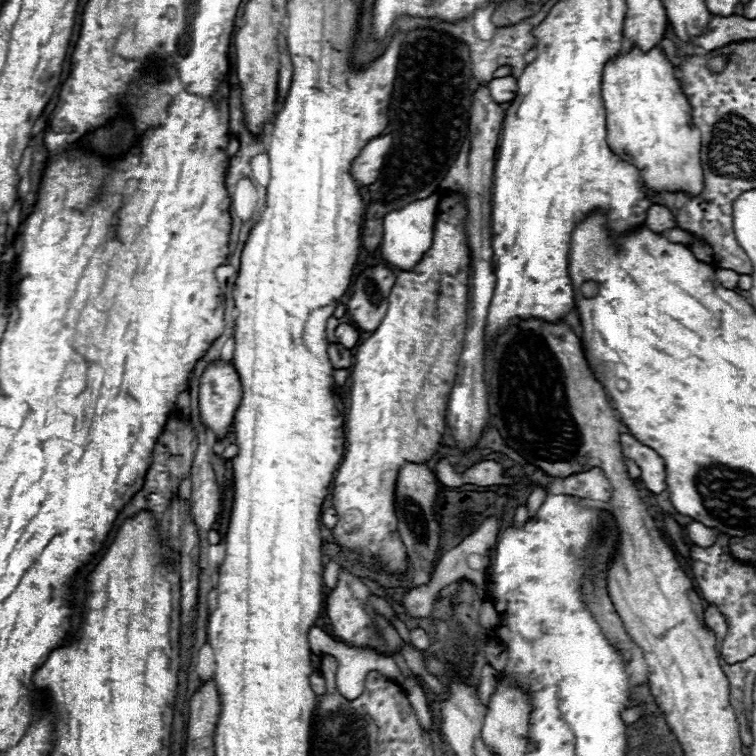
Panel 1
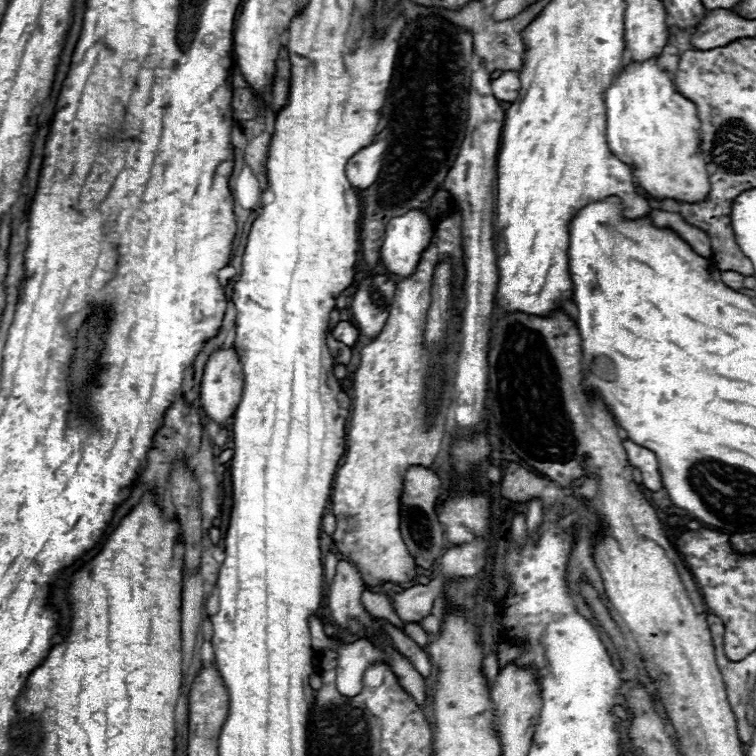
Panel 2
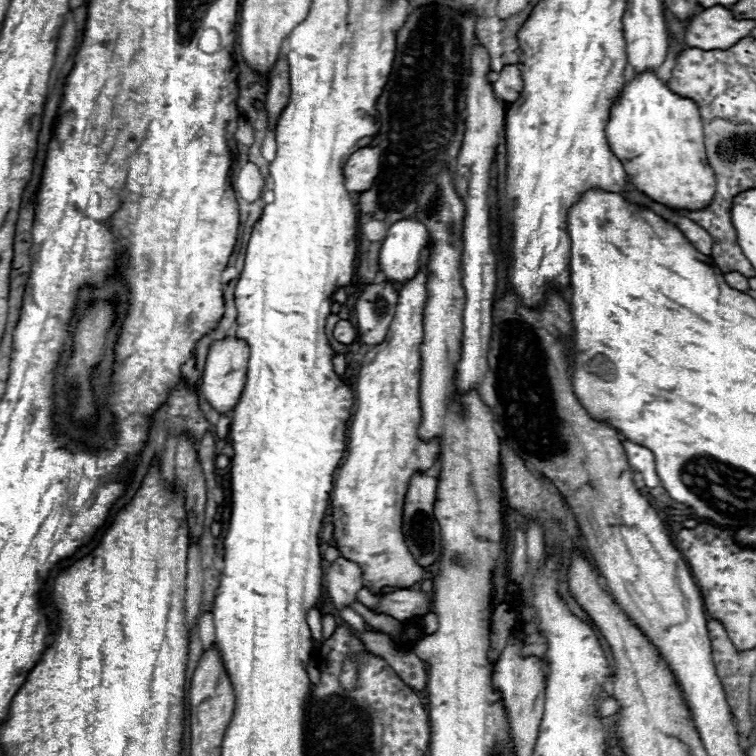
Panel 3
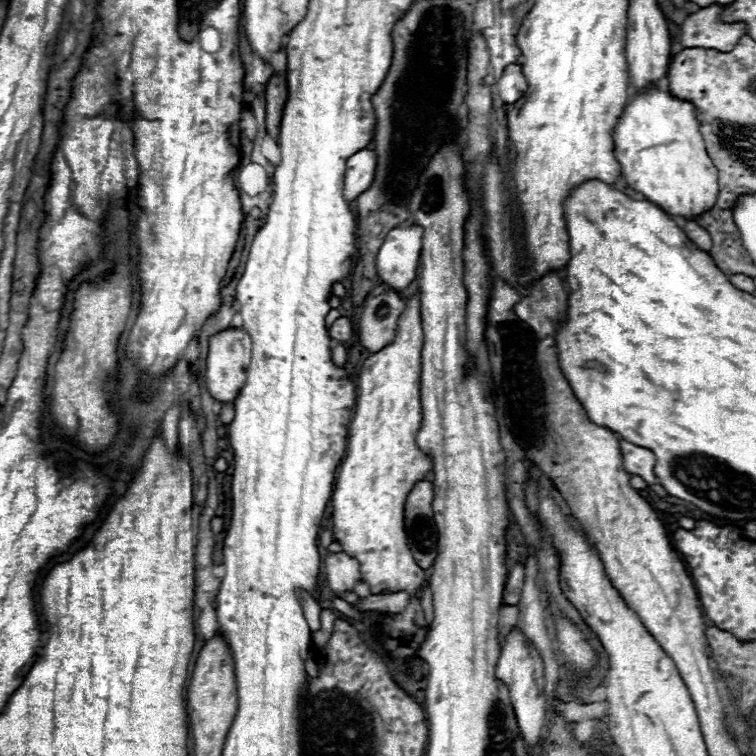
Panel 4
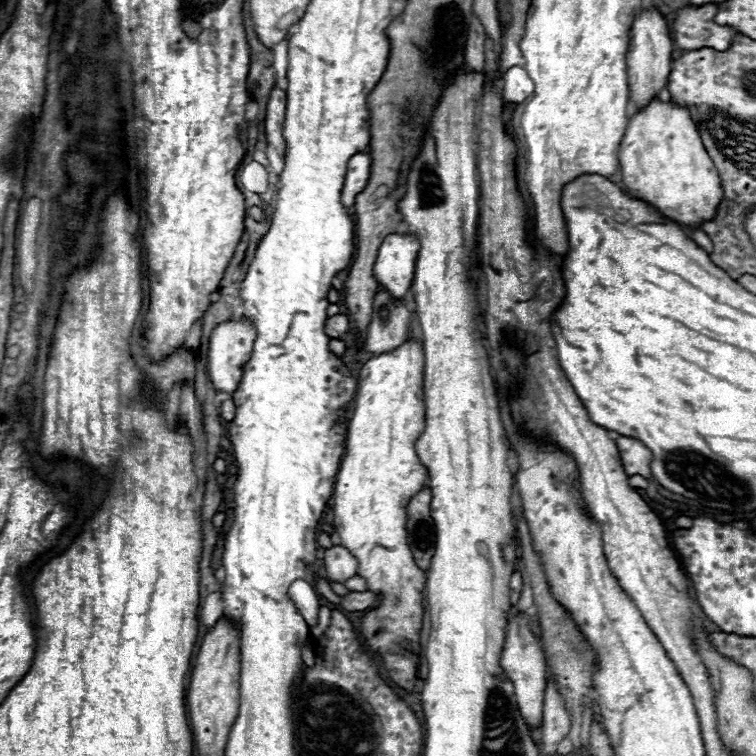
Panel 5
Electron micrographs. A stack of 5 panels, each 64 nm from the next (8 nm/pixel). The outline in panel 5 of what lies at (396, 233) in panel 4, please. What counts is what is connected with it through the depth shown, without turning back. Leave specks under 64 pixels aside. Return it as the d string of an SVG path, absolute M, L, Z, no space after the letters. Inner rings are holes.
M394 232L384 238L374 264L374 276L394 298L402 298L412 284L418 250L416 234Z

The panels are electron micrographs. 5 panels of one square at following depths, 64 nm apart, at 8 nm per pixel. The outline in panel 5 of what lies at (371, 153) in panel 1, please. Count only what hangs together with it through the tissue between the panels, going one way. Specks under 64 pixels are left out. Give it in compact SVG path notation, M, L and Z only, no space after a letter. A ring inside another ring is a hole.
M358 152L348 160L348 170L342 188L342 204L346 208L352 206L356 194L362 192L362 188L366 188L370 178L370 166L372 166L372 158L366 152Z

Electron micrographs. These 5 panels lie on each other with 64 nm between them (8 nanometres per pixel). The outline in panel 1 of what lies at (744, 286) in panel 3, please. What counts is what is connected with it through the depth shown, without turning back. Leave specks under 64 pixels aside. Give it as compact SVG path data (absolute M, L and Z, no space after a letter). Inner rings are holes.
M718 268L718 270L716 270L716 280L718 280L724 288L734 290L736 284L738 284L738 274L736 274L736 272L730 272L730 270L724 270L724 268Z

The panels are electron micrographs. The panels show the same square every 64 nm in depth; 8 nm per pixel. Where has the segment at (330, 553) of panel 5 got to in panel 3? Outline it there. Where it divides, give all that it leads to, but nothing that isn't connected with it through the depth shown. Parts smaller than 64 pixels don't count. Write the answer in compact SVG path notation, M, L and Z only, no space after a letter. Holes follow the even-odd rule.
M340 556L328 568L326 584L328 584L328 596L332 598L334 608L340 612L342 608L352 606L356 602L356 594L362 588L362 572L358 564Z

